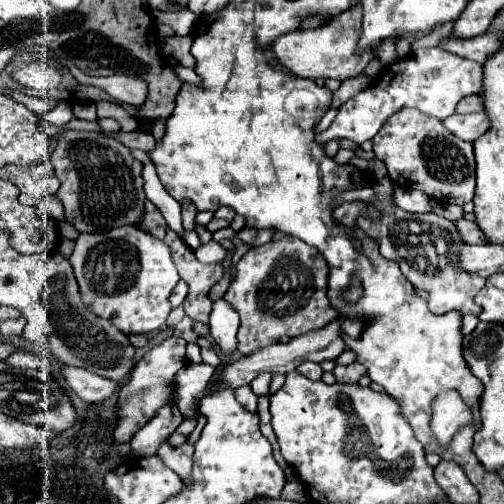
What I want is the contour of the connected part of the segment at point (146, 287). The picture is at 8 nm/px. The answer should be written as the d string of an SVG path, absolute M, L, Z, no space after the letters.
M122 225L110 233L82 233L76 239L70 263L84 301L92 301L94 313L108 317L124 333L142 335L166 325L166 317L172 311L168 299L180 277L164 241L134 225Z

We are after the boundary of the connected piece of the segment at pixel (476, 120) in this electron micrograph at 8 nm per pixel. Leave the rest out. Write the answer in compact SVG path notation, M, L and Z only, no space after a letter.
M472 113L472 115L454 115L448 117L446 129L450 129L454 135L466 141L476 141L490 129L490 119L486 113Z

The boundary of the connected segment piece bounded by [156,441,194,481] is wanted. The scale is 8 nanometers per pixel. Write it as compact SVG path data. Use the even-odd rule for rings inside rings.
M164 441L156 453L172 471L176 471L184 481L188 481L190 469L192 469L192 455L194 455L194 445L182 443L178 447L172 447L168 441Z

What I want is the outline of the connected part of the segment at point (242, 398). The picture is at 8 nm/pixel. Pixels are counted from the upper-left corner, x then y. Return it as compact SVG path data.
M250 385L236 387L236 389L234 389L234 397L238 399L240 405L244 405L246 409L250 409L252 413L256 411L256 395L254 395L254 391L252 391Z

